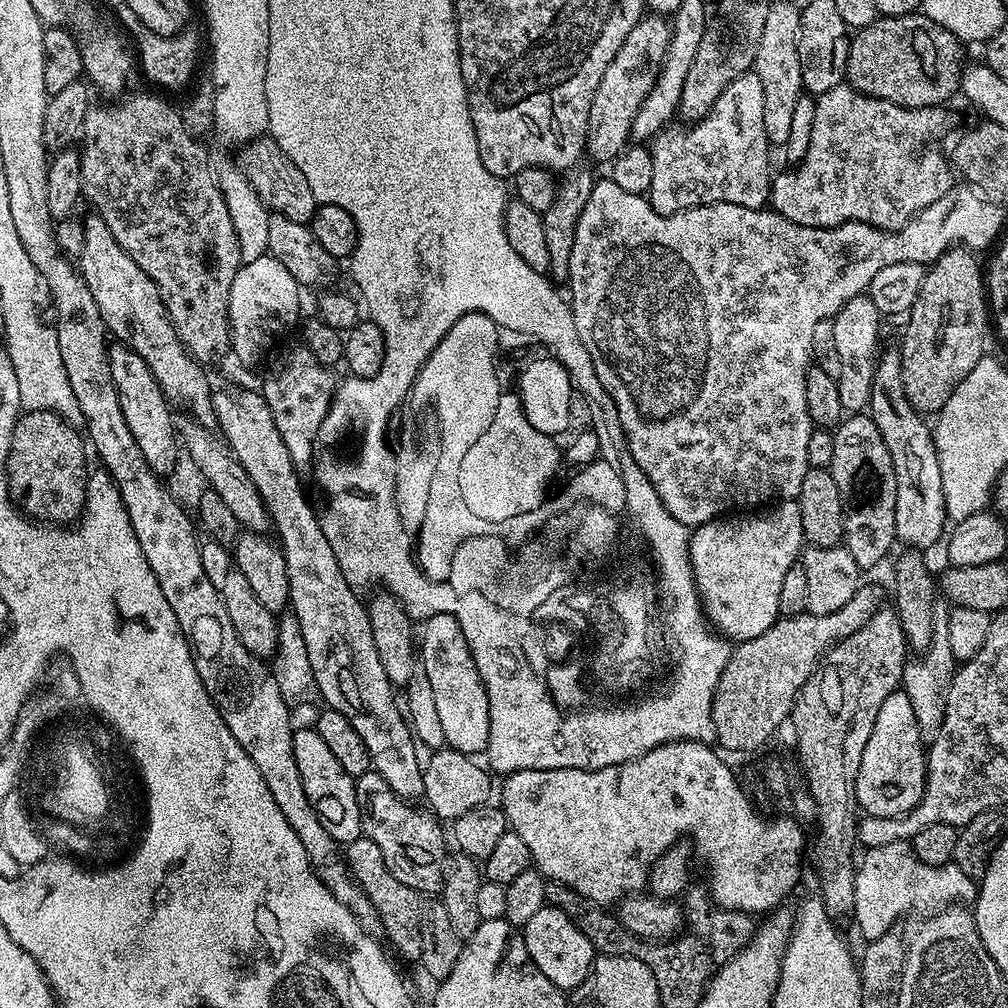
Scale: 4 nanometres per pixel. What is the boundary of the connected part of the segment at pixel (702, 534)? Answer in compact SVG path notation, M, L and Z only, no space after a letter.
M795 499L779 501L775 506L769 507L767 510L757 511L755 514L725 514L715 520L707 520L704 524L695 525L691 529L688 538L690 566L694 574L696 589L700 595L700 602L704 605L704 615L708 617L708 623L712 625L713 629L732 642L758 638L758 634L762 634L762 630L770 630L772 623L780 616L778 594L782 590L782 581L786 579L786 570L790 570L790 566L794 566L799 561L800 553L805 544L804 531L802 530L802 514L800 513L799 503Z

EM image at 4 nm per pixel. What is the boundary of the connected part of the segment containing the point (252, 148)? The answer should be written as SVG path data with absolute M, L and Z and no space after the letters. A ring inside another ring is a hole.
M265 134L259 140L243 145L241 152L244 153L241 154L240 161L238 161L239 167L250 182L250 186L254 186L261 202L275 215L290 218L290 222L311 225L312 216L318 207L314 198L314 190L310 190L310 186L306 182L306 174L302 174L302 170L298 170L298 166L294 166L294 162L290 162L290 158L282 150L282 146L278 146L276 140Z

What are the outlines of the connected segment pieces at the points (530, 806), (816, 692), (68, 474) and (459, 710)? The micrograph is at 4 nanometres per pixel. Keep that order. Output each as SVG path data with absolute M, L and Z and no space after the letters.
M675 740L669 744L658 746L654 750L650 750L633 760L627 760L621 764L606 766L598 770L590 770L589 772L586 770L574 770L573 768L509 772L503 777L504 801L502 801L502 807L504 817L508 819L509 829L516 832L518 838L523 838L526 846L530 846L533 865L543 876L548 880L556 880L560 884L570 886L577 894L585 896L593 904L612 906L629 894L639 893L647 885L648 874L651 872L653 864L683 837L680 836L683 832L689 832L692 835L693 841L691 840L691 843L694 845L694 848L694 843L696 843L696 848L700 851L701 858L708 860L708 881L706 881L708 895L720 907L729 908L731 912L746 912L749 914L764 912L760 914L766 914L781 907L785 903L784 899L795 890L796 883L800 880L800 867L804 864L804 832L800 829L802 824L799 819L793 818L791 815L789 815L790 817L772 816L767 820L748 801L748 796L744 793L744 788L740 785L739 778L732 773L730 765L724 764L723 758L725 759L715 747L699 744L693 740Z
M882 610L878 614L874 614L874 618L870 618L870 622L866 622L866 626L862 626L862 630L854 630L854 634L850 634L850 638L846 638L842 642L832 645L827 652L824 653L823 660L816 665L816 669L810 674L810 678L806 682L806 686L802 686L802 690L796 699L796 705L792 708L790 717L790 728L796 731L796 752L800 755L800 764L804 767L804 778L808 782L807 793L811 796L814 803L814 812L820 816L820 841L816 844L816 856L820 859L820 892L818 892L819 900L824 904L824 909L833 918L841 918L840 916L851 917L854 912L854 858L852 860L852 851L857 851L856 843L856 825L858 823L858 805L856 802L856 779L858 778L858 766L862 766L862 750L866 750L866 742L870 742L870 730L874 730L874 722L878 718L878 710L882 706L882 702L886 702L886 698L890 698L890 694L894 694L902 684L904 679L904 666L910 659L910 649L906 642L906 634L902 630L902 622L896 616L895 611Z
M24 412L16 421L8 447L8 494L37 522L68 526L83 513L90 467L84 457L85 441L76 432L53 412Z
M450 613L434 614L423 621L422 628L424 641L418 644L418 660L434 690L435 707L442 722L445 745L475 757L489 747L492 731L487 690L471 657L470 646L463 637L462 627Z

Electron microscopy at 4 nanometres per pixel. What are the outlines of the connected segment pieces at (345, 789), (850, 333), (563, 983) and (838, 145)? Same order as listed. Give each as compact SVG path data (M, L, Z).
M297 727L292 733L294 742L294 758L298 762L298 774L302 774L302 786L306 790L306 798L310 798L310 806L318 814L322 826L326 826L330 838L334 838L346 846L362 835L360 830L360 807L356 793L356 781L334 758L334 754L322 742L322 734L316 732L315 727Z
M861 294L850 298L842 310L832 317L834 322L834 343L838 349L842 374L838 374L838 395L842 397L842 406L845 413L860 414L865 411L872 397L872 387L874 386L874 370L878 353L881 351L880 345L880 323L882 317L878 306L866 294Z
M551 906L538 910L538 914L524 924L522 935L534 966L538 966L556 988L569 990L589 979L594 959L592 943L582 930L578 930L578 926L574 926L574 922L570 922L570 918L566 918L566 914L562 914L562 910Z
M845 82L826 90L821 96L815 97L814 106L814 130L810 130L810 146L806 150L804 159L799 164L789 167L789 172L780 172L771 177L770 180L770 208L777 212L782 218L790 222L798 222L802 226L811 228L833 228L839 224L845 224L851 220L857 220L863 224L869 224L875 228L881 228L887 232L897 232L906 222L910 222L926 206L931 206L933 202L938 202L946 190L954 187L954 169L946 155L945 145L940 145L944 140L944 108L937 106L934 108L907 108L898 106L894 102L879 100L873 96L862 94L851 84Z

